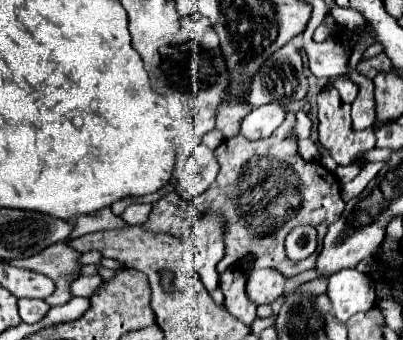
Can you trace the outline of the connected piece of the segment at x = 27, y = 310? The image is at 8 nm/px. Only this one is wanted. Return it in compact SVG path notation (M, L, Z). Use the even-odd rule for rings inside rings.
M20 300L20 306L18 306L18 310L20 310L20 318L24 320L24 322L28 322L28 324L34 324L34 322L38 322L48 310L50 310L50 306L44 302L44 300Z

